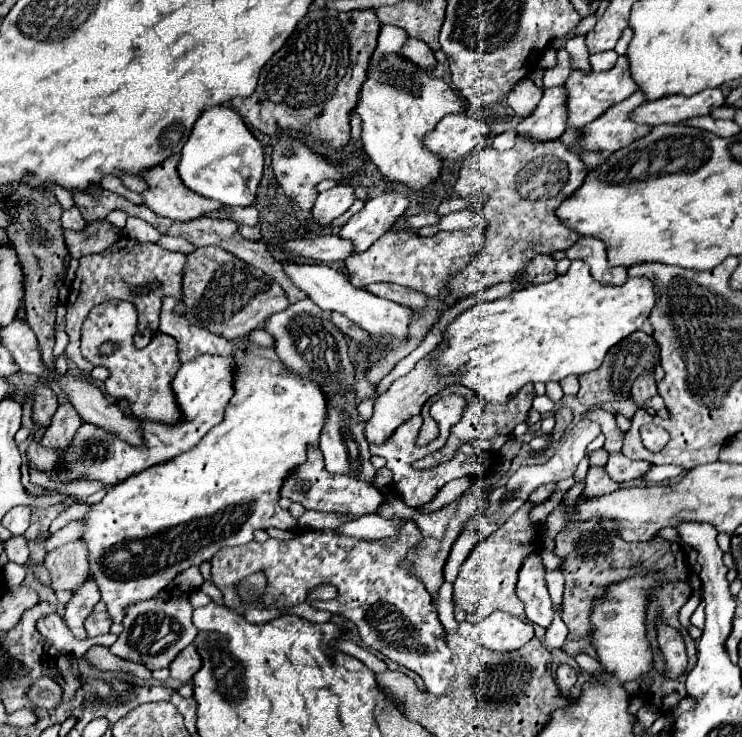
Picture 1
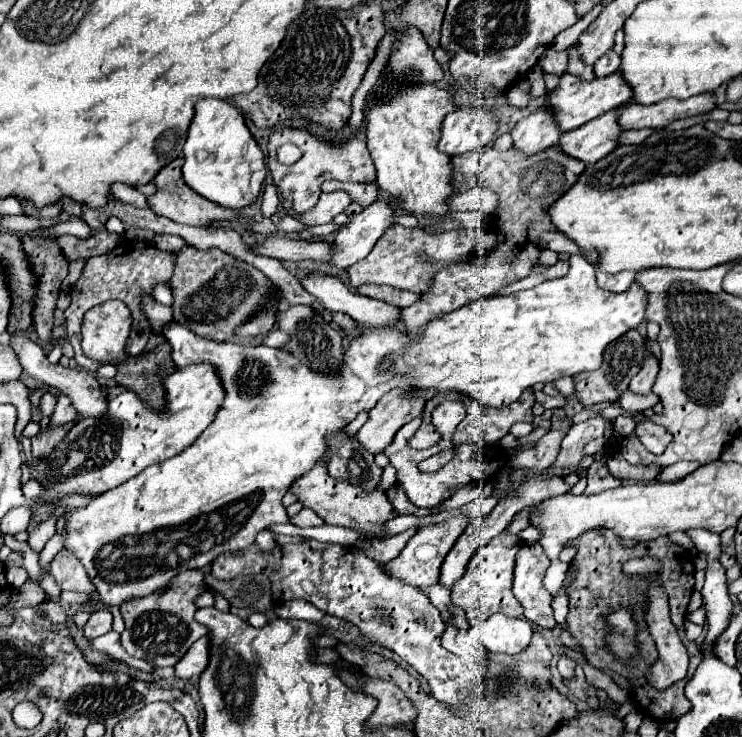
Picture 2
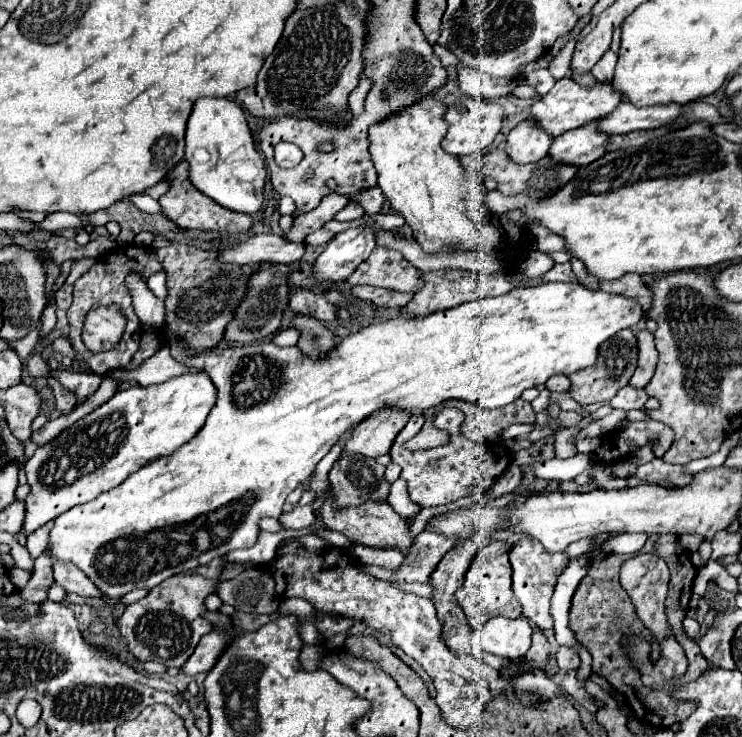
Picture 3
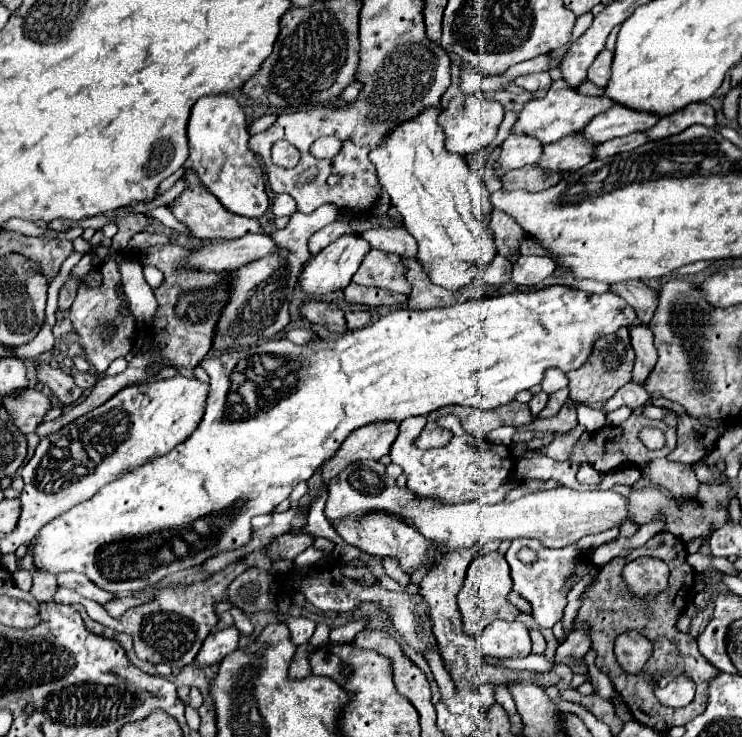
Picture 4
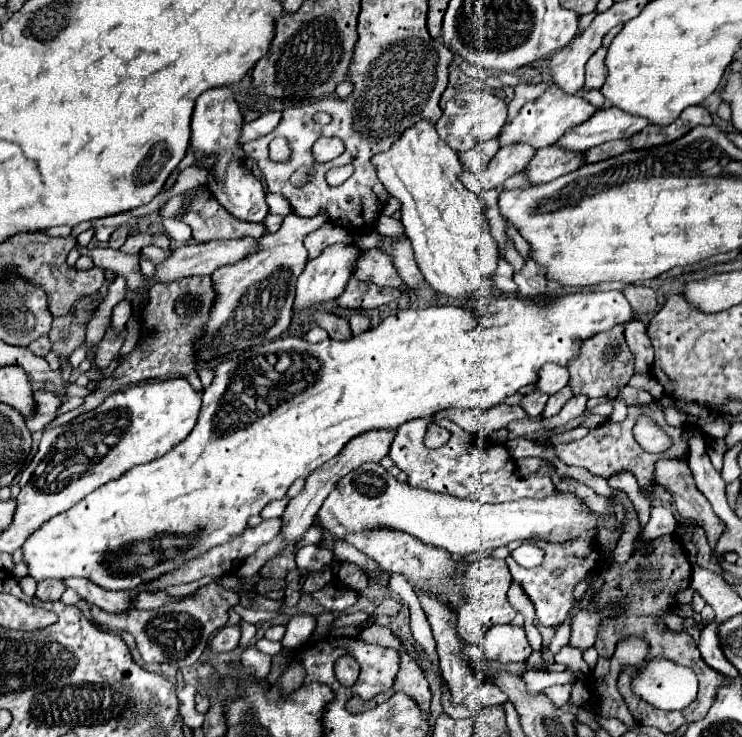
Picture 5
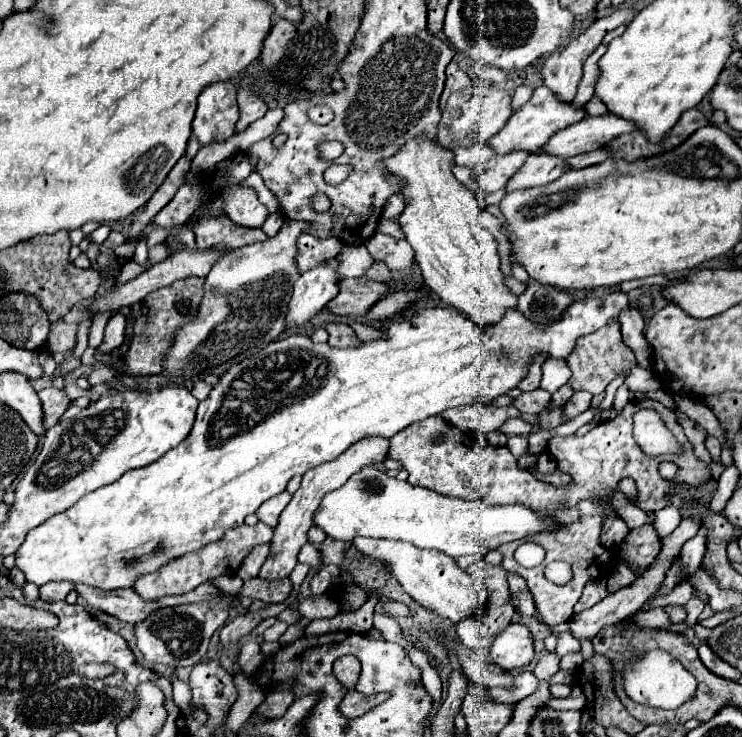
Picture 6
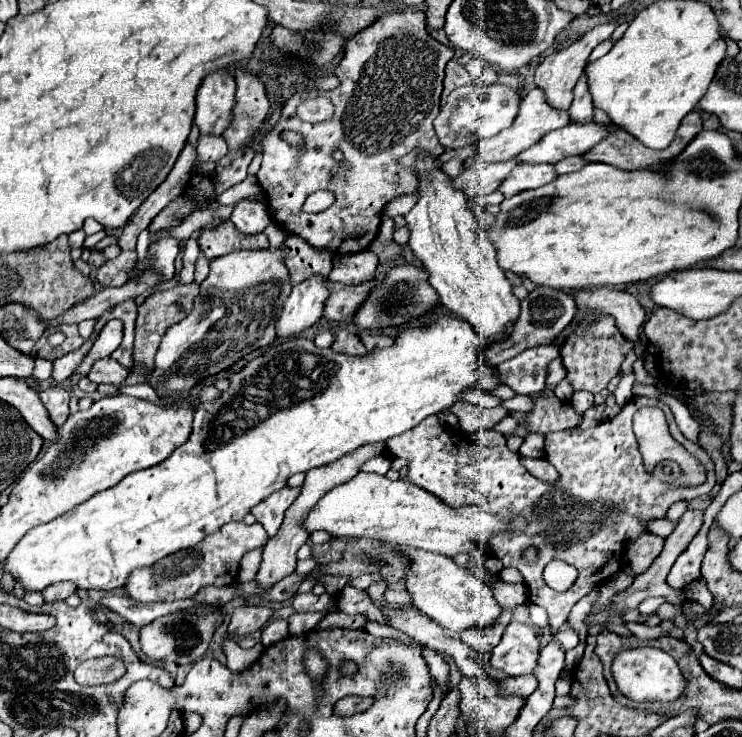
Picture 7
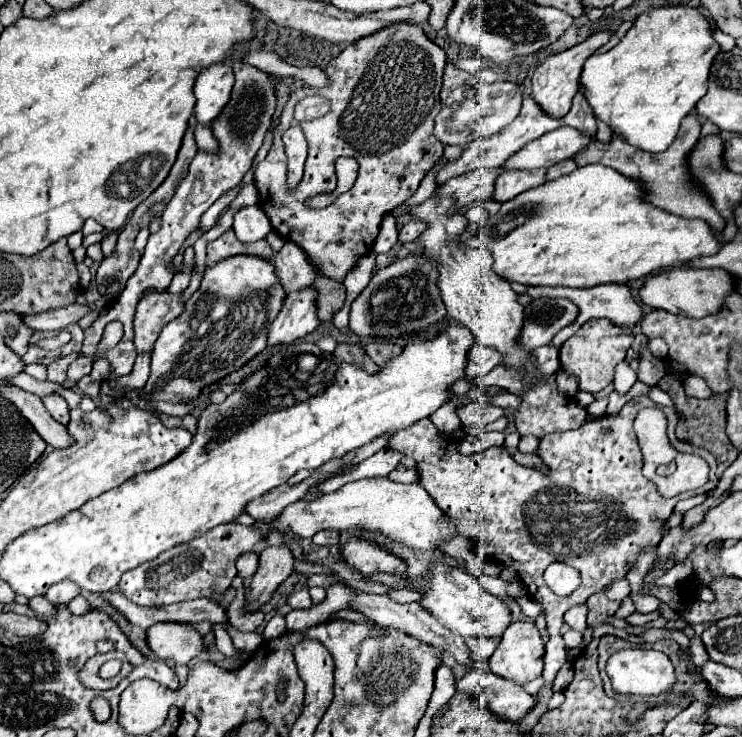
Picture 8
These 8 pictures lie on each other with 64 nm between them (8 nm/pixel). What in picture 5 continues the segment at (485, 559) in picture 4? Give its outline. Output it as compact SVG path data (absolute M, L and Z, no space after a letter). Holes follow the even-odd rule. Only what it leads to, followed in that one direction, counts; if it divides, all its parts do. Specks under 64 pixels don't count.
M492 556L474 560L466 568L466 578L464 578L464 600L458 606L458 634L462 640L468 644L482 644L482 636L488 632L490 626L494 624L508 624L514 620L516 610L508 604L506 592L512 584L512 576L508 572L508 564L504 560L496 560Z

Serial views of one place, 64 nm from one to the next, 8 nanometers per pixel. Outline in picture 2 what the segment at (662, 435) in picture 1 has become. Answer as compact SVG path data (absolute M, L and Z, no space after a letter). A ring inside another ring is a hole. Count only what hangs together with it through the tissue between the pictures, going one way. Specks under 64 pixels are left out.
M642 422L636 426L636 436L640 438L640 442L654 454L662 454L666 450L666 446L670 444L672 436L670 432L660 426L660 424L654 424L654 422Z

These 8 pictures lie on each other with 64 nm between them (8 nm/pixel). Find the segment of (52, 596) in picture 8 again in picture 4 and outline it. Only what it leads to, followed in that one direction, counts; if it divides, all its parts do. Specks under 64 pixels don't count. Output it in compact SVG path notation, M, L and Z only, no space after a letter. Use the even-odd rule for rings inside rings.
M32 570L32 588L30 588L30 596L38 602L46 602L52 600L54 592L58 588L56 576L46 572L46 570Z

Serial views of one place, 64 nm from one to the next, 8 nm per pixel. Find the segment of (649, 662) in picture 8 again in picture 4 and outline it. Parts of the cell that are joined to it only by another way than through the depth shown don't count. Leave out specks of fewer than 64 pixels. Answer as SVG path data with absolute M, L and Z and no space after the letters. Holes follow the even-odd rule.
M684 674L676 676L670 684L668 684L668 690L666 688L656 688L656 698L660 704L666 704L670 708L680 708L680 706L686 706L692 702L696 694L696 684L686 678Z

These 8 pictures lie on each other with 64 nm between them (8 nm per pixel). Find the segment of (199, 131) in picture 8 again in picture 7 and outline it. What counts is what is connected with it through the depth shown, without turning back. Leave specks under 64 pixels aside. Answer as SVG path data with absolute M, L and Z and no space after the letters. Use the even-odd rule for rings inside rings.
M200 136L196 154L198 162L216 162L228 154L228 144L222 136Z

